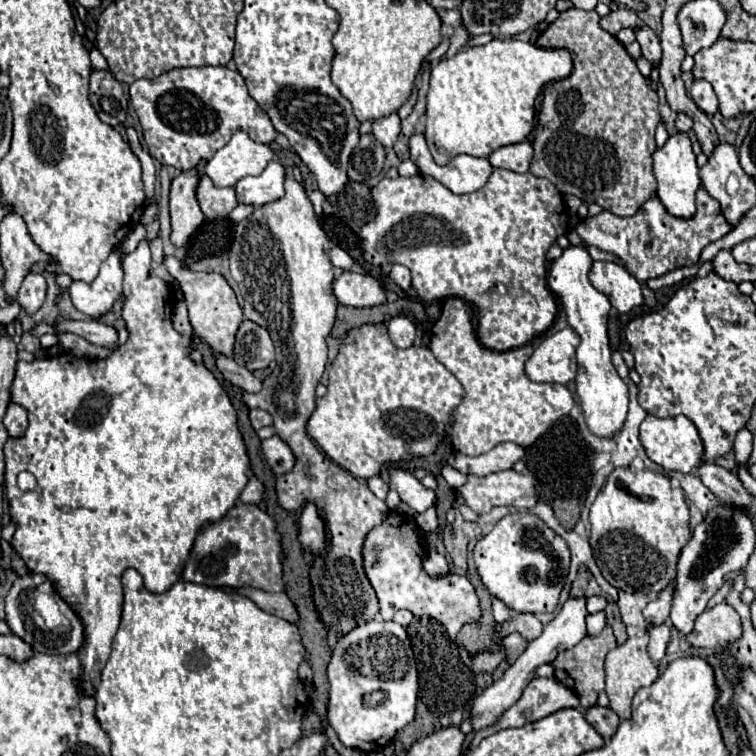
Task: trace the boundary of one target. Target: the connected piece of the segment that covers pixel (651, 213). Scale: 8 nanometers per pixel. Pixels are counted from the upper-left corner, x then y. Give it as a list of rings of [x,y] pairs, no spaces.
[[[702,185],[696,191],[696,213],[690,219],[672,217],[660,199],[652,195],[632,217],[616,217],[614,213],[602,211],[576,225],[576,233],[584,239],[584,243],[616,255],[624,263],[626,271],[630,271],[640,283],[662,277],[678,267],[698,263],[702,249],[708,243],[722,239],[732,229],[734,225],[728,225],[728,221],[724,221],[724,213],[720,213],[720,203],[708,197],[708,191]]]

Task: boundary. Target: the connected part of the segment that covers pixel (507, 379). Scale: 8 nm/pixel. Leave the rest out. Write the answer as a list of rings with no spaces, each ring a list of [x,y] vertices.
[[[458,297],[446,299],[430,341],[434,357],[464,387],[464,399],[452,411],[452,424],[448,429],[454,451],[462,455],[480,455],[504,441],[532,445],[554,421],[570,413],[574,405],[572,393],[566,385],[534,383],[526,377],[524,361],[532,355],[532,345],[510,351],[486,349],[476,337],[472,315],[474,311],[468,301]]]

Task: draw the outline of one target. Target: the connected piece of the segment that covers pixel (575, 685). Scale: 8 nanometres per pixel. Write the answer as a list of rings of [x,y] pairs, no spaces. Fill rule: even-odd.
[[[606,625],[596,637],[584,637],[580,643],[576,643],[572,649],[566,649],[566,651],[560,651],[556,655],[556,659],[552,661],[552,667],[554,667],[554,677],[564,685],[568,687],[570,691],[574,691],[580,699],[580,705],[584,709],[590,709],[596,705],[596,699],[598,699],[598,693],[604,691],[604,657],[610,649],[616,647],[616,639],[614,639],[614,633],[612,633],[612,627]]]

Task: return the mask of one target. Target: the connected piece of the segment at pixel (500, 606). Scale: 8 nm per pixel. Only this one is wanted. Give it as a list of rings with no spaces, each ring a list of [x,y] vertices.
[[[492,599],[492,615],[497,622],[504,622],[512,617],[512,611],[498,599]]]

